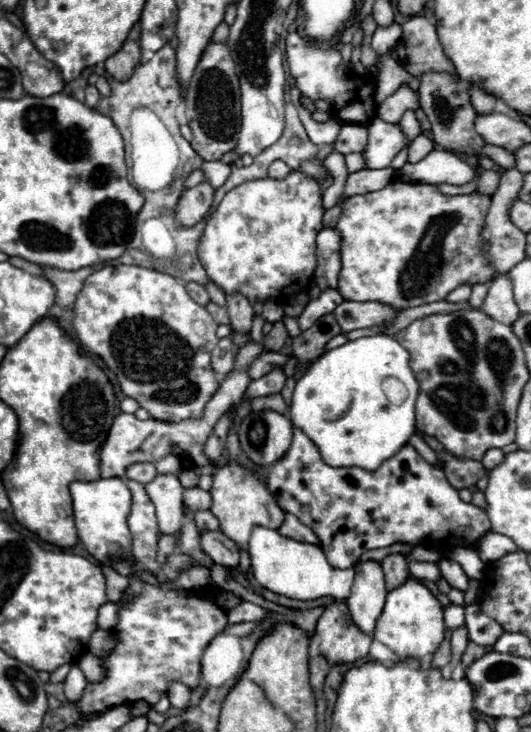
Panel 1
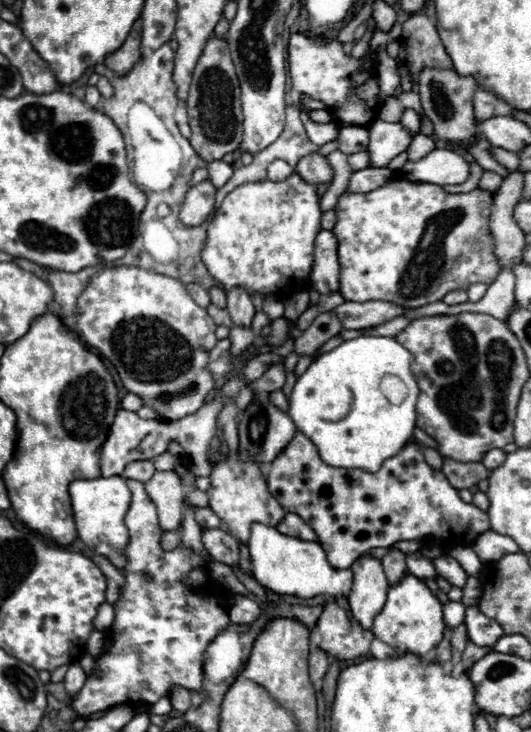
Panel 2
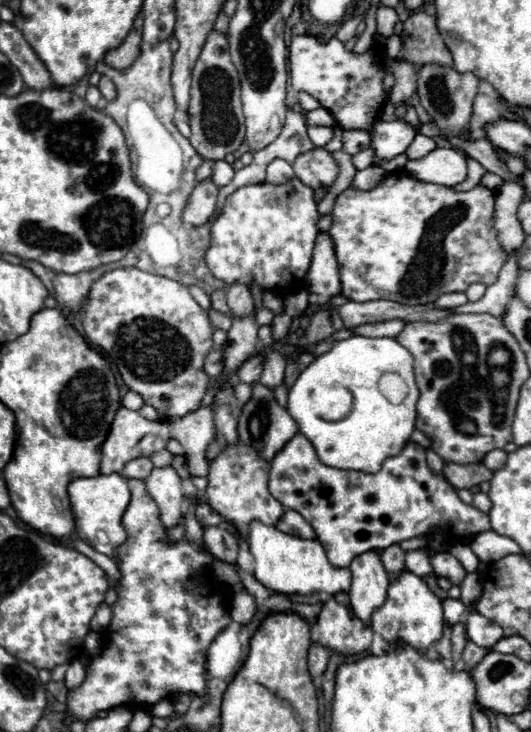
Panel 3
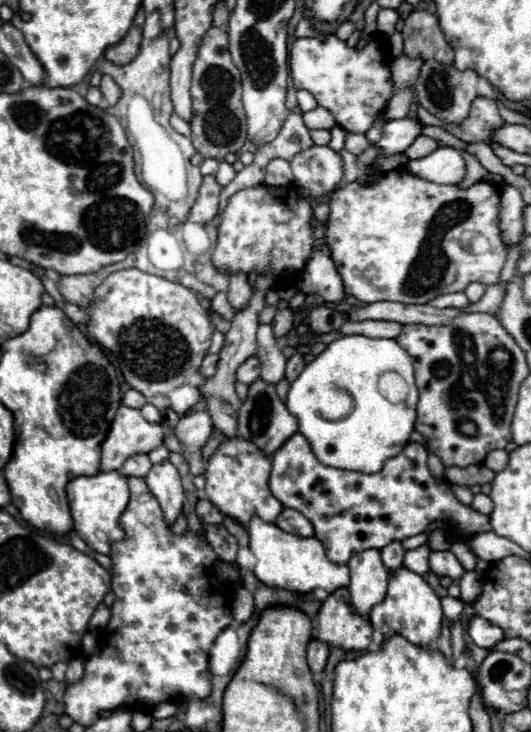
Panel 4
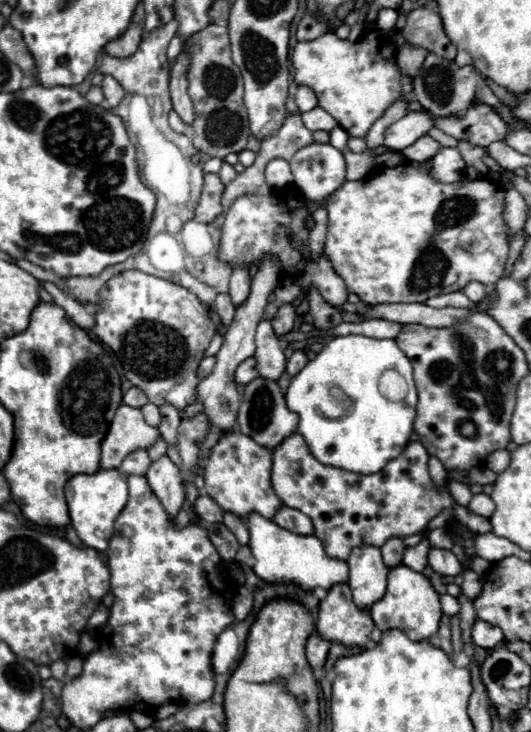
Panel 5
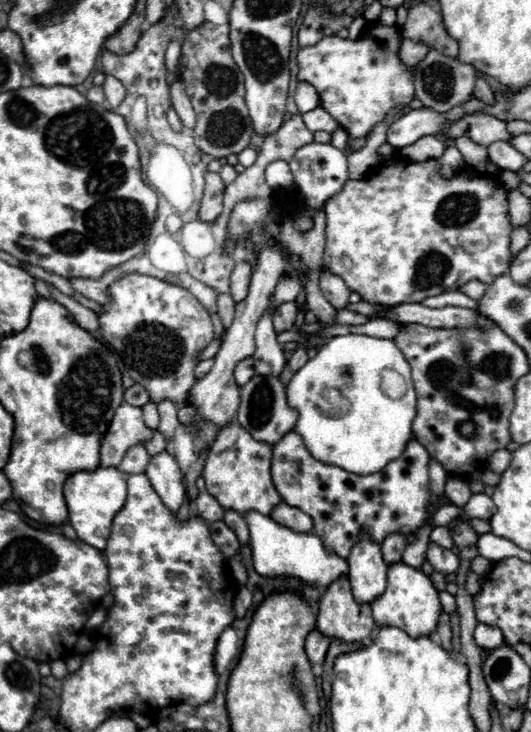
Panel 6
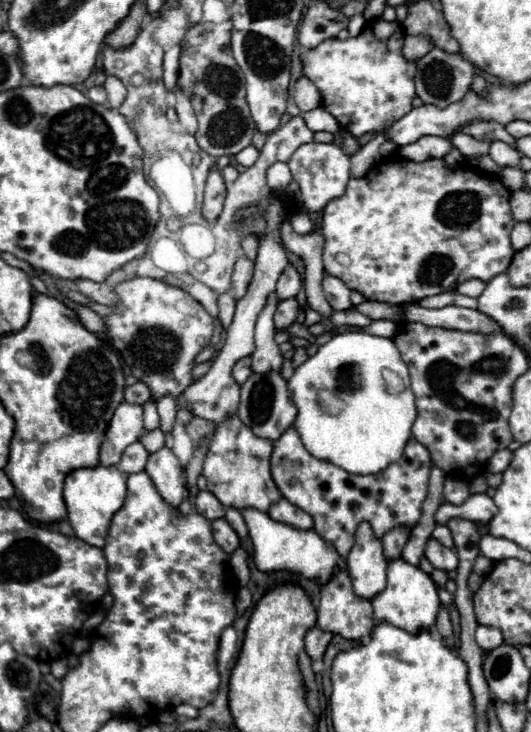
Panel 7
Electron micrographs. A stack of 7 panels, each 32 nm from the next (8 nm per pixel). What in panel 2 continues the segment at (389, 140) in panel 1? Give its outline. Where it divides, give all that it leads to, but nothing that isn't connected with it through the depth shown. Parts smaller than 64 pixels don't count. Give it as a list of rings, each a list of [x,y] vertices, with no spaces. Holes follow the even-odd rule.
[[[374,120],[370,124],[370,146],[368,146],[368,152],[370,152],[370,166],[388,166],[388,162],[398,156],[400,152],[404,152],[408,148],[408,144],[412,142],[412,134],[400,124],[400,122],[384,122],[384,120]]]

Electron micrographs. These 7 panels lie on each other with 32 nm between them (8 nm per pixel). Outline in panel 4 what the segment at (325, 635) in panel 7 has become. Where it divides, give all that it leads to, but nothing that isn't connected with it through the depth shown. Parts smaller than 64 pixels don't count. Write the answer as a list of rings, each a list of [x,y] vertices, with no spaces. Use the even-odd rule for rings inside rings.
[[[312,638],[310,644],[308,644],[308,666],[312,672],[320,672],[324,670],[326,666],[326,660],[328,660],[328,652],[330,652],[330,646]]]

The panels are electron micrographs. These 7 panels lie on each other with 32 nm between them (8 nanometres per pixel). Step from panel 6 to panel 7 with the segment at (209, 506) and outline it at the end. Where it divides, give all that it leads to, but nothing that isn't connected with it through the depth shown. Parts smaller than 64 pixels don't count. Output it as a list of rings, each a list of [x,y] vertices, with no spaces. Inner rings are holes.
[[[202,490],[196,496],[196,512],[200,512],[202,516],[206,516],[208,520],[216,520],[224,516],[224,506],[220,504],[220,500],[216,500],[216,496],[212,496],[212,492]]]

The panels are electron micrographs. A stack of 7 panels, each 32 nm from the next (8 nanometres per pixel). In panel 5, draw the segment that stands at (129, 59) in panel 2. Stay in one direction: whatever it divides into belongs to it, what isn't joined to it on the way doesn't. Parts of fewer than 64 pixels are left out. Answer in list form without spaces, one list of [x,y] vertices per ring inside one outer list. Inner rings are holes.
[[[130,22],[130,26],[124,30],[122,36],[118,36],[116,40],[110,40],[104,46],[104,52],[108,52],[110,56],[116,56],[116,58],[132,56],[142,40],[142,32],[144,32],[144,28],[140,22]]]

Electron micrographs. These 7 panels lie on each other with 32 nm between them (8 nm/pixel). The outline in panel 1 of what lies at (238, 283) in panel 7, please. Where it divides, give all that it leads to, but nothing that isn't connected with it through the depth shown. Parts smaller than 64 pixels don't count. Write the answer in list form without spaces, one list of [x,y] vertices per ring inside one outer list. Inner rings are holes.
[[[234,292],[228,296],[226,308],[228,308],[230,320],[232,320],[232,330],[248,332],[252,326],[252,318],[254,318],[254,308],[252,308],[250,300],[244,294]]]

